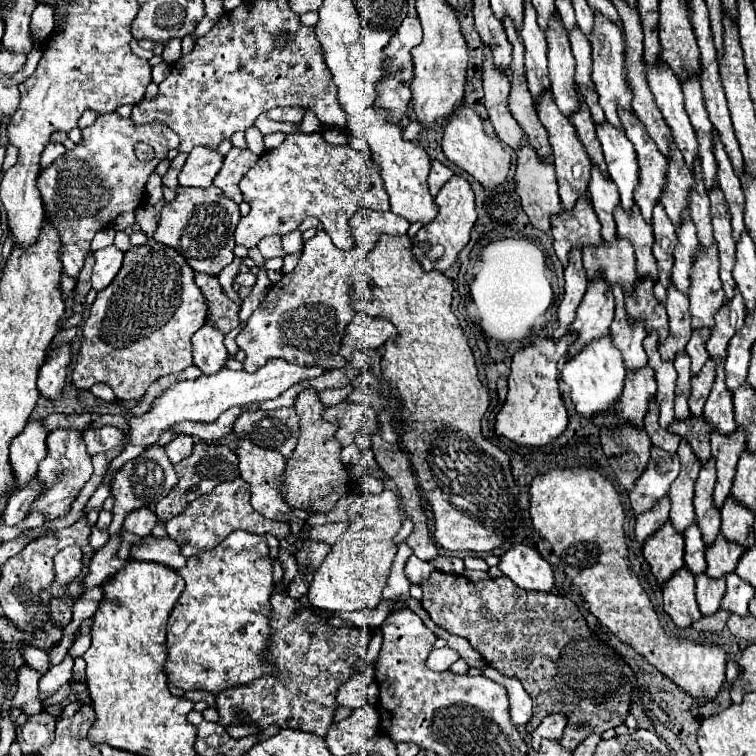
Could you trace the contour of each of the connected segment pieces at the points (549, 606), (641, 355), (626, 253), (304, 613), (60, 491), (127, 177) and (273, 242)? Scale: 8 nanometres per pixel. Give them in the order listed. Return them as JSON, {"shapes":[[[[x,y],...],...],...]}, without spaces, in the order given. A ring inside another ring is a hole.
{"shapes":[[[[439,570],[431,572],[429,580],[421,584],[421,590],[421,604],[437,626],[467,638],[489,666],[501,670],[505,676],[517,676],[523,682],[525,690],[533,698],[533,718],[527,724],[527,732],[533,732],[545,716],[561,712],[569,718],[561,746],[573,752],[589,734],[603,734],[605,730],[617,728],[625,722],[631,706],[631,694],[637,688],[635,672],[611,646],[589,630],[583,614],[569,598],[521,590],[507,576],[471,582],[461,574],[445,574]]],[[[613,286],[613,296],[615,296],[615,320],[611,324],[613,342],[623,352],[625,368],[639,370],[647,364],[647,354],[643,350],[643,338],[647,336],[645,322],[629,320],[625,312],[625,298],[621,286]]],[[[617,236],[617,242],[613,244],[601,242],[597,246],[583,246],[583,264],[587,270],[587,278],[593,278],[595,272],[603,270],[609,284],[617,282],[625,290],[633,290],[637,270],[633,246],[629,240]]],[[[283,546],[277,560],[285,570],[285,586],[275,588],[271,596],[271,644],[267,658],[279,668],[279,676],[265,676],[249,686],[229,688],[217,694],[215,704],[219,712],[219,724],[231,726],[239,722],[239,714],[245,714],[247,724],[255,724],[259,730],[275,724],[279,728],[307,730],[317,736],[325,736],[333,724],[333,716],[339,708],[337,688],[353,676],[353,668],[369,646],[369,632],[363,628],[333,628],[327,618],[313,614],[307,606],[285,596],[289,580],[299,572],[297,560]]],[[[69,428],[51,430],[47,436],[47,456],[41,460],[39,472],[37,472],[37,476],[43,484],[43,492],[33,502],[31,512],[43,512],[47,520],[55,520],[55,518],[67,514],[71,508],[71,502],[77,498],[79,490],[91,478],[91,474],[93,474],[91,456],[87,454],[81,432],[69,430]]],[[[111,112],[99,116],[95,124],[85,128],[81,142],[73,150],[67,150],[39,172],[37,188],[43,198],[47,220],[53,220],[59,232],[59,260],[67,276],[77,280],[91,240],[99,230],[107,228],[119,214],[135,212],[145,202],[145,184],[149,176],[155,172],[157,164],[167,158],[167,152],[177,146],[179,136],[165,124],[135,126],[131,118],[121,118],[117,112]],[[139,142],[153,146],[155,158],[151,162],[137,160],[135,144]]],[[[271,236],[271,238],[263,238],[261,244],[257,246],[259,252],[265,256],[265,258],[277,258],[277,256],[285,256],[283,248],[281,248],[281,238],[279,236]]]]}

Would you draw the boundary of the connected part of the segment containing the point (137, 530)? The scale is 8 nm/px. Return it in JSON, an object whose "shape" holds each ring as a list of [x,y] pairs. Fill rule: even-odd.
{"shape":[[[141,508],[141,510],[133,510],[133,512],[125,518],[123,530],[133,532],[133,534],[145,538],[145,536],[151,534],[151,530],[155,528],[157,522],[159,522],[159,518],[157,518],[149,508]]]}

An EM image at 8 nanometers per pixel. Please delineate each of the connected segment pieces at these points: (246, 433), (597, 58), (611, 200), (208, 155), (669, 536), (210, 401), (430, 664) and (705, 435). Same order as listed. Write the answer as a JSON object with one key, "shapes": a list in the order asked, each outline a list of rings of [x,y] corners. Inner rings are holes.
{"shapes":[[[[293,408],[243,412],[233,432],[237,438],[249,438],[253,444],[275,450],[287,458],[299,440],[299,414]]],[[[595,12],[595,28],[587,40],[591,42],[591,60],[593,60],[591,80],[599,94],[599,104],[601,104],[607,120],[619,128],[621,122],[617,116],[617,106],[631,110],[631,88],[623,78],[623,32],[615,22],[609,22],[609,18],[601,18],[601,14]]],[[[599,166],[591,168],[591,180],[589,180],[589,196],[595,208],[595,214],[599,216],[599,222],[603,226],[601,234],[609,242],[615,240],[615,220],[613,210],[619,206],[617,198],[617,186],[613,186],[613,180],[607,178]]],[[[195,146],[179,174],[179,184],[193,188],[209,188],[221,166],[223,154],[219,154],[217,148],[209,150],[207,146]]],[[[665,522],[661,530],[647,538],[643,544],[643,554],[659,584],[669,580],[683,566],[683,548],[683,534],[677,534],[671,522]]],[[[269,360],[255,374],[249,374],[245,370],[233,372],[229,368],[223,368],[221,372],[217,372],[213,376],[199,376],[197,380],[177,382],[155,400],[153,410],[149,414],[131,420],[131,444],[149,446],[149,444],[157,442],[157,438],[161,436],[163,430],[167,430],[173,424],[183,422],[183,420],[215,422],[219,418],[219,414],[223,414],[225,410],[229,410],[233,406],[245,406],[245,404],[251,404],[251,402],[277,398],[283,390],[287,390],[295,382],[315,378],[323,372],[325,370],[321,370],[321,368],[303,368],[303,366],[289,364],[285,360]]],[[[433,648],[427,658],[427,668],[435,670],[435,672],[443,672],[457,660],[459,660],[459,652],[451,650],[451,648]]],[[[685,418],[685,420],[675,420],[669,426],[669,432],[679,434],[681,438],[687,438],[695,456],[699,462],[705,462],[711,456],[711,446],[709,446],[709,436],[711,436],[711,426],[703,418]]]]}

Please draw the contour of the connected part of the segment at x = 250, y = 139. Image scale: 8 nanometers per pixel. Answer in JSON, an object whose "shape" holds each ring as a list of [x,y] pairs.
{"shape":[[[251,126],[249,130],[245,130],[245,136],[247,136],[247,148],[255,154],[263,154],[265,152],[265,144],[263,144],[263,134]]]}

